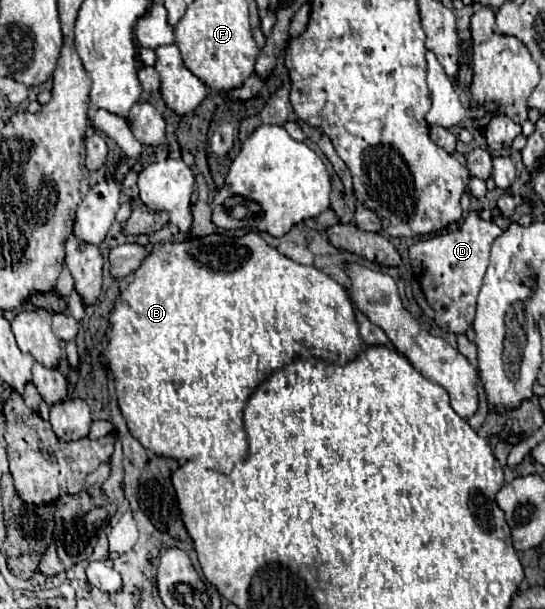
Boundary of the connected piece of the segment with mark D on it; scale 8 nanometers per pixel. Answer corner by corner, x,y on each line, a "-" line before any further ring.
471,210
457,226
457,230
435,234
427,240
417,240
409,246
409,262
417,276
425,300
435,310
435,322
441,330
465,334
473,326
475,302
481,280
489,266
489,248
503,230
493,220
483,220

